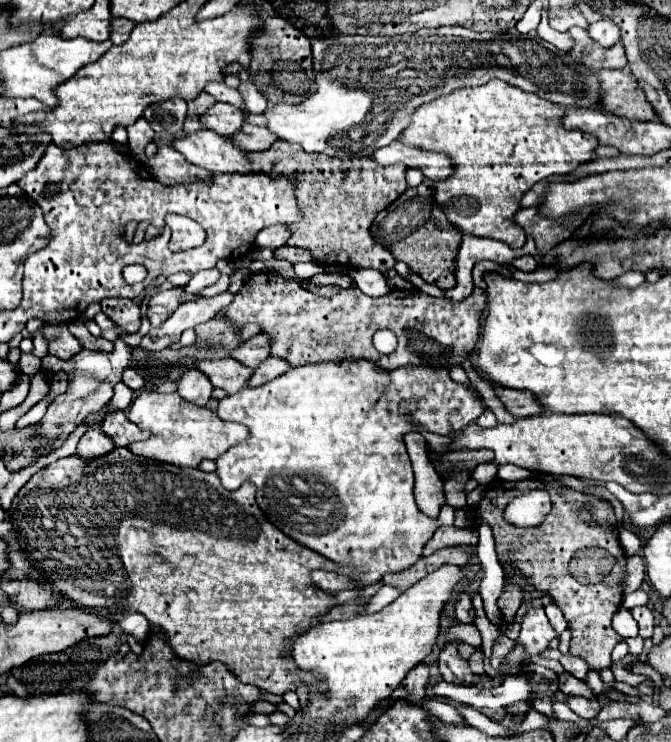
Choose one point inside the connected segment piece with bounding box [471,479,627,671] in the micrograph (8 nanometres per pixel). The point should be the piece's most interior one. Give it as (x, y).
(583, 567)

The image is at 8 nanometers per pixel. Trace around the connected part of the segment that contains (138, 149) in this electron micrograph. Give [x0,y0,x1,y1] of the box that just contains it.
[127,117,155,155]

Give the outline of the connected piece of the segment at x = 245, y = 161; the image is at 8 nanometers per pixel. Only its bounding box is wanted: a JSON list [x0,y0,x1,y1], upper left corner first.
[173,129,253,173]

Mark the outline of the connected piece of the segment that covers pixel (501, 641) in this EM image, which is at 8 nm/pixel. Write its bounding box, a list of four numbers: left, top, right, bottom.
[491,635,513,669]

